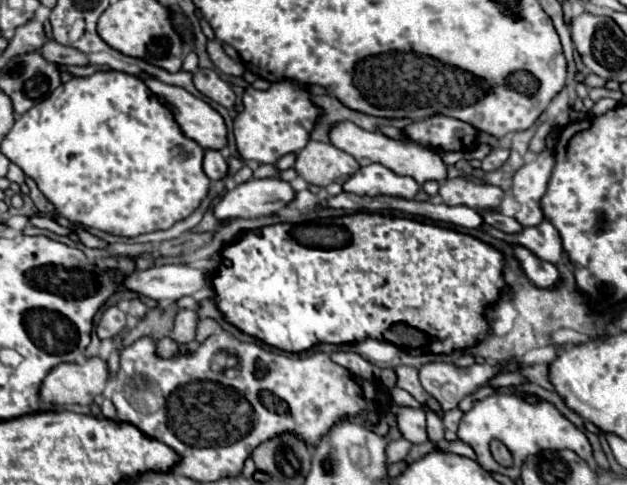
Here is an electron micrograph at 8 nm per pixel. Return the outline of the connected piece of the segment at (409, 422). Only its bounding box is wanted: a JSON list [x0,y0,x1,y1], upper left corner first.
[393,407,427,443]

